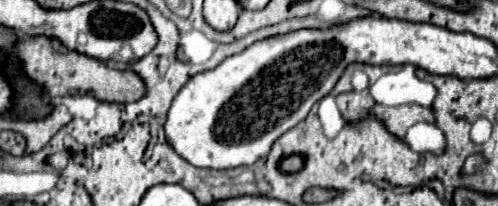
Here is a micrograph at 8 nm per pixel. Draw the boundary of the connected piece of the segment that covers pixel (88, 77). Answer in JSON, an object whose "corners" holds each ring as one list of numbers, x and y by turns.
{"corners":[[32,36,28,40,16,42,18,58,22,60,24,74,38,84,38,88,48,96,64,96,64,94,80,94,94,96,102,102,136,102,144,96,144,84,138,74,130,70,114,70,100,64,96,58,86,54,68,50,60,40,46,36]]}

